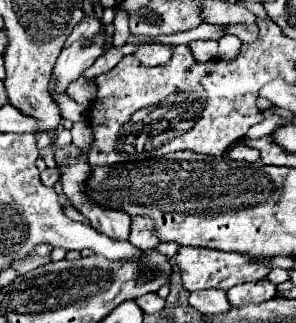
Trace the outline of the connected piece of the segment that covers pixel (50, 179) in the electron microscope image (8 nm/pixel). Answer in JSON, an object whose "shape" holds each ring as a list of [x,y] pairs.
{"shape":[[[47,167],[47,169],[41,173],[41,181],[43,181],[43,185],[53,187],[57,181],[61,181],[61,169],[59,169],[59,167],[53,167],[53,169]]]}

